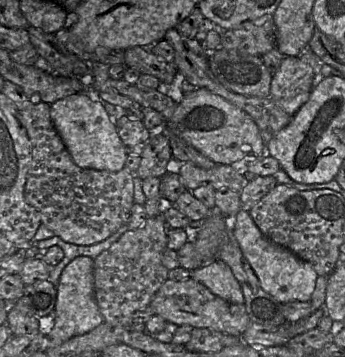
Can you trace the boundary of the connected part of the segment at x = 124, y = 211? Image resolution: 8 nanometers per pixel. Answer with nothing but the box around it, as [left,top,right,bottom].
[17,99,136,245]

